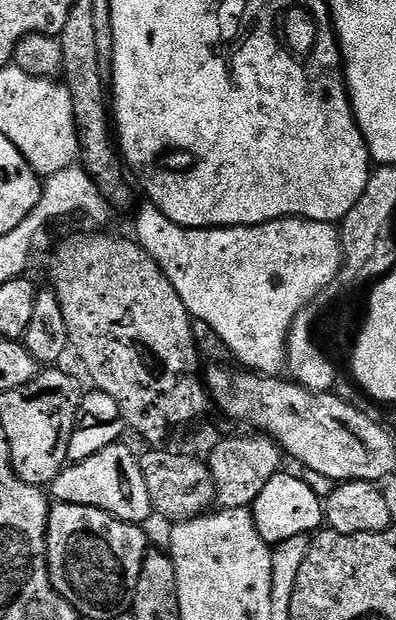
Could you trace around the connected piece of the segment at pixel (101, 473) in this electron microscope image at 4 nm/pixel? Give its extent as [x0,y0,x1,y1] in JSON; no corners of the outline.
[51,444,154,525]

